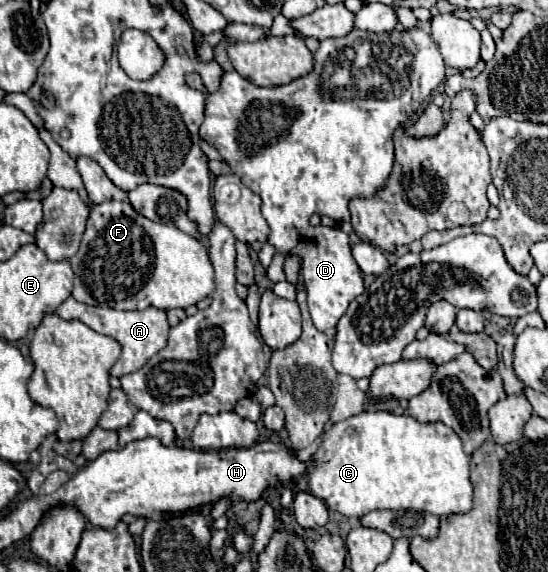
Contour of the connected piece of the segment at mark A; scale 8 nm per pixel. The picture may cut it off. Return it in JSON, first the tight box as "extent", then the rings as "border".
{"extent":[55,297,169,377],"border":[[[69,297],[65,303],[61,303],[57,307],[55,313],[65,321],[77,319],[77,321],[85,323],[89,329],[93,329],[101,335],[113,337],[121,345],[121,357],[115,361],[115,365],[111,369],[113,377],[121,377],[125,373],[133,373],[133,371],[141,369],[147,363],[147,359],[151,359],[167,343],[169,325],[167,325],[165,311],[155,309],[155,307],[147,307],[145,311],[115,311],[115,309],[83,305],[83,303],[77,303],[73,297]]]}

